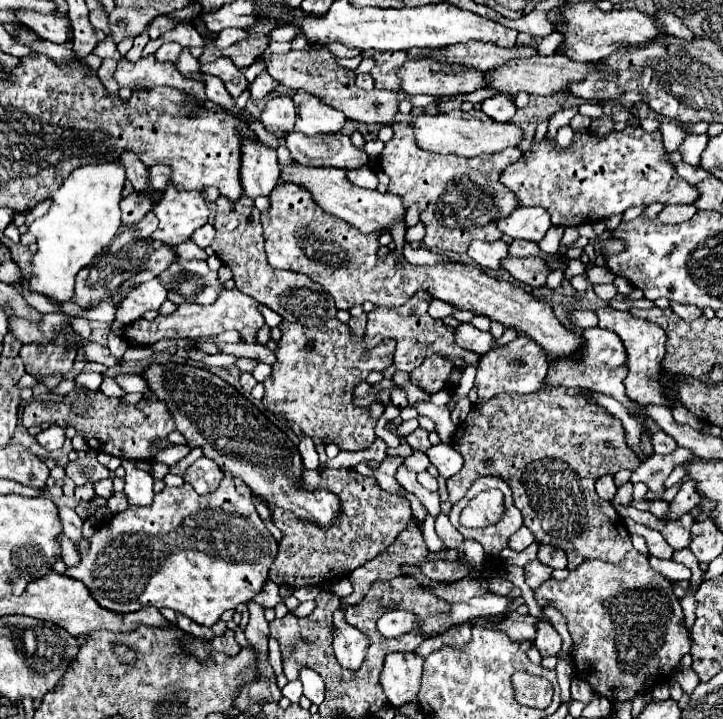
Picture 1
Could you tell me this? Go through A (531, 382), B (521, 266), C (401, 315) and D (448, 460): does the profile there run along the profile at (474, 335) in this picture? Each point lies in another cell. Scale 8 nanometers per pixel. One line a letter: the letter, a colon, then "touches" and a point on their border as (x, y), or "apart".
A: touches (491, 350)
B: apart
C: touches (464, 347)
D: apart

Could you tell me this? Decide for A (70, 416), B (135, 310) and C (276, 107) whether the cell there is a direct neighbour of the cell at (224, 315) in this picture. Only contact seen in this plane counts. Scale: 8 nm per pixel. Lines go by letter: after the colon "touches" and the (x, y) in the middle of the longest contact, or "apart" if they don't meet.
A: apart
B: touches (135, 320)
C: apart

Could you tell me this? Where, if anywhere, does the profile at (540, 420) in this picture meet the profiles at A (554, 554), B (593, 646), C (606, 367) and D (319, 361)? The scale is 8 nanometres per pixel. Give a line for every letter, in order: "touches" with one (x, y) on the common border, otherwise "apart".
A: touches (561, 549)
B: touches (604, 561)
C: touches (553, 388)
D: apart

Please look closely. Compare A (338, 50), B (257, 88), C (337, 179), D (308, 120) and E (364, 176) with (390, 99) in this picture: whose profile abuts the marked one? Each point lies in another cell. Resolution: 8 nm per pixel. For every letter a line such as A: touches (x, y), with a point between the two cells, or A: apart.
A: touches (330, 51)
B: touches (271, 77)
C: apart
D: touches (323, 101)
E: apart

